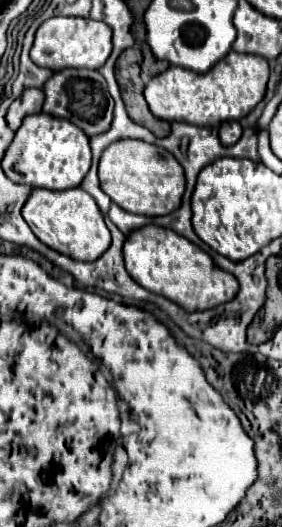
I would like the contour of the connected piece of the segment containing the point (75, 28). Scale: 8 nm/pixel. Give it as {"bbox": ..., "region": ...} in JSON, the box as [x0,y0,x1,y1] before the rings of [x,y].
{"bbox":[30,17,112,71],"region":[[[52,17],[44,21],[38,31],[34,45],[30,49],[30,57],[36,65],[48,67],[52,71],[64,67],[84,67],[84,69],[100,69],[112,53],[112,29],[94,19],[82,17]]]}

